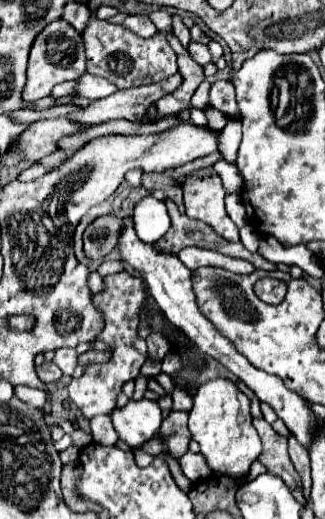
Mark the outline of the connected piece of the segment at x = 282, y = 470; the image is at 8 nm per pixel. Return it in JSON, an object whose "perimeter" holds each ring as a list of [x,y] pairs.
{"perimeter":[[[253,420],[253,424],[257,424],[257,432],[259,438],[263,442],[263,452],[259,454],[259,462],[275,476],[283,478],[283,482],[291,488],[291,490],[301,490],[301,478],[295,470],[295,466],[289,462],[289,454],[287,454],[287,438],[279,436],[271,424],[267,424],[265,420]]]}

